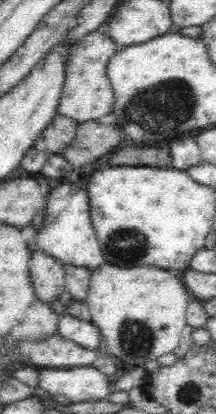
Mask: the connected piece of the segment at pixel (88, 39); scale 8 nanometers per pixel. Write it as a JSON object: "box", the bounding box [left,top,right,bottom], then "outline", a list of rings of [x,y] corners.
{"box":[58,30,117,123],"outline":[[[98,30],[81,37],[70,47],[65,67],[65,85],[59,100],[58,114],[77,123],[101,119],[111,113],[115,103],[114,92],[107,76],[107,62],[117,51],[117,44],[107,33]]]}

